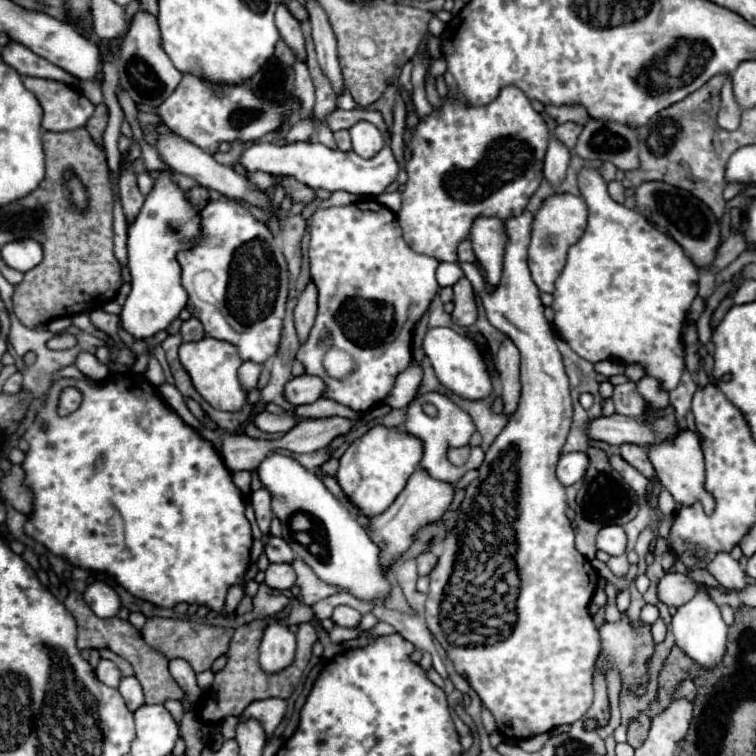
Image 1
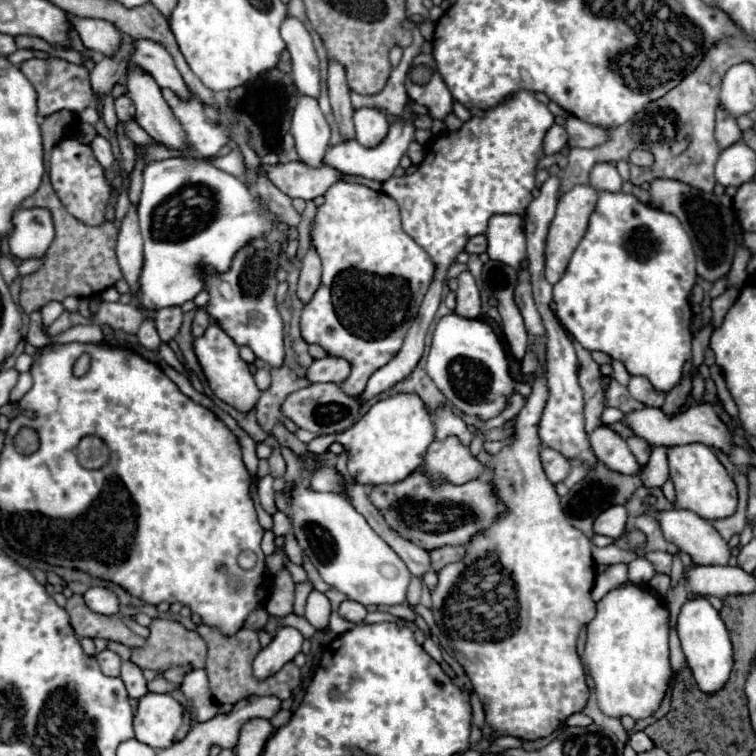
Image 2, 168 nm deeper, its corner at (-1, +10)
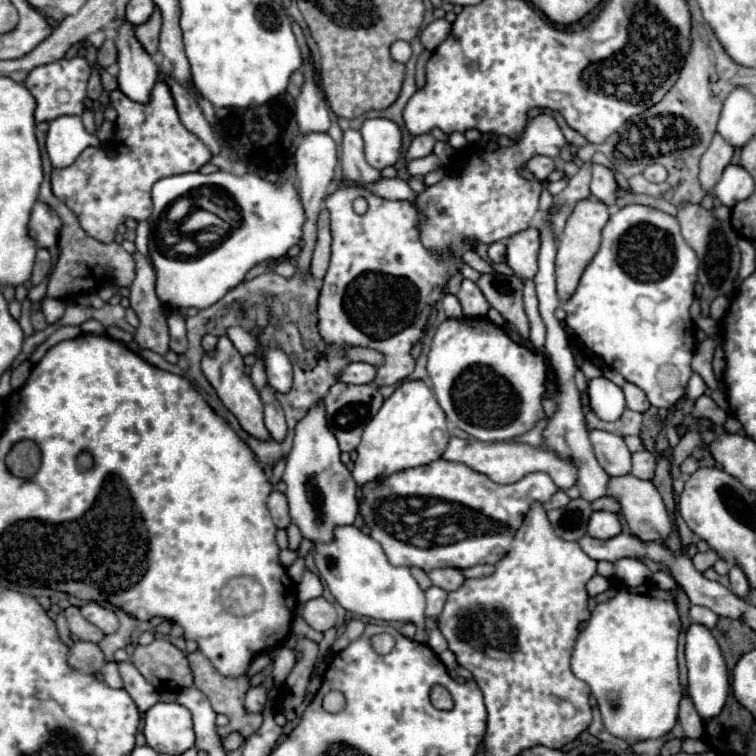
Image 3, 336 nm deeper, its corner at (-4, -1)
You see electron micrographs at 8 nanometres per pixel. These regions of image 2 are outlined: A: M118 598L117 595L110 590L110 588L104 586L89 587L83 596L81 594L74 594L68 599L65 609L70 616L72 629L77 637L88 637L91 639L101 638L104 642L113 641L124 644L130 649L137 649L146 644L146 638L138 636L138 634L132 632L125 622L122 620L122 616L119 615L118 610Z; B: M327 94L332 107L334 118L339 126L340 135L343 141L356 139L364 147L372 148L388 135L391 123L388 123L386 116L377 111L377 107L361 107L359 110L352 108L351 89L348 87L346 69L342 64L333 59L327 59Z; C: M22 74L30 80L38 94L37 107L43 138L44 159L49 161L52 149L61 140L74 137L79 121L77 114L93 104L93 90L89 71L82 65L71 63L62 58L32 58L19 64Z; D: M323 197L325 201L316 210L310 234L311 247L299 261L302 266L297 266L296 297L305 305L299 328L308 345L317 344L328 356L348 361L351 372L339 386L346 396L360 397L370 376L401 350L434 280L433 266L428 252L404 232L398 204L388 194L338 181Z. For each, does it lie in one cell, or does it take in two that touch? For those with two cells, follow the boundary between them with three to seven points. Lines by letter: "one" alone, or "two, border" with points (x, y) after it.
A: two, border (83, 596), (85, 603), (93, 611), (105, 614), (118, 614)
B: two, border (355, 110), (352, 114), (355, 138)
C: two, border (75, 115), (69, 110), (58, 110), (40, 118)
D: two, border (311, 247), (320, 260), (321, 274), (319, 285), (305, 305)

